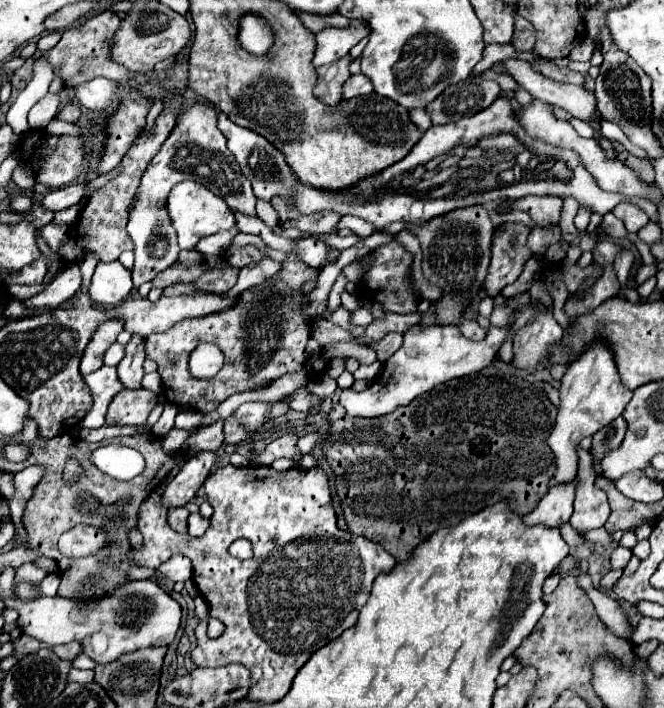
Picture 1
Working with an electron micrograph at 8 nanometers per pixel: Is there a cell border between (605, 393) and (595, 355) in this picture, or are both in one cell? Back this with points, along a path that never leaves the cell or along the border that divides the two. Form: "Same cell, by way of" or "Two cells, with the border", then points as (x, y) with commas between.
Same cell, by way of (601, 370)

